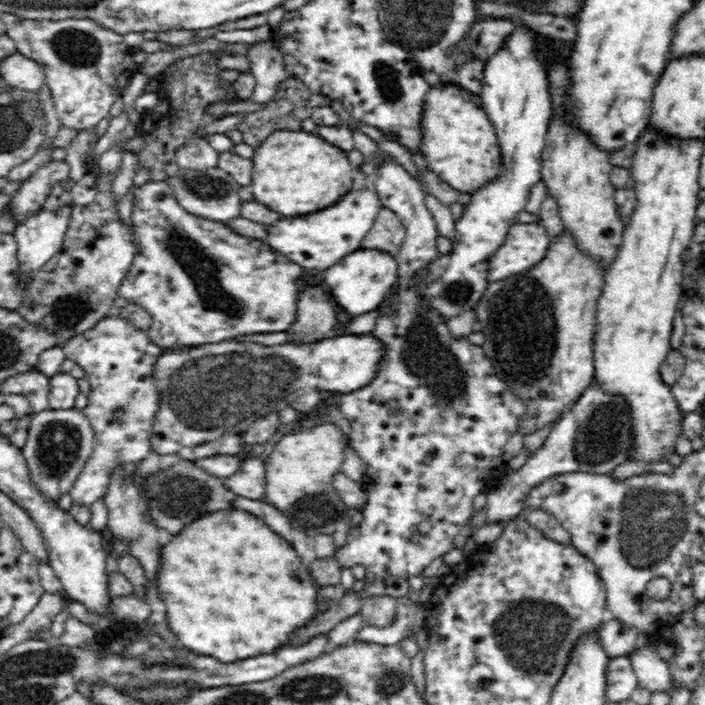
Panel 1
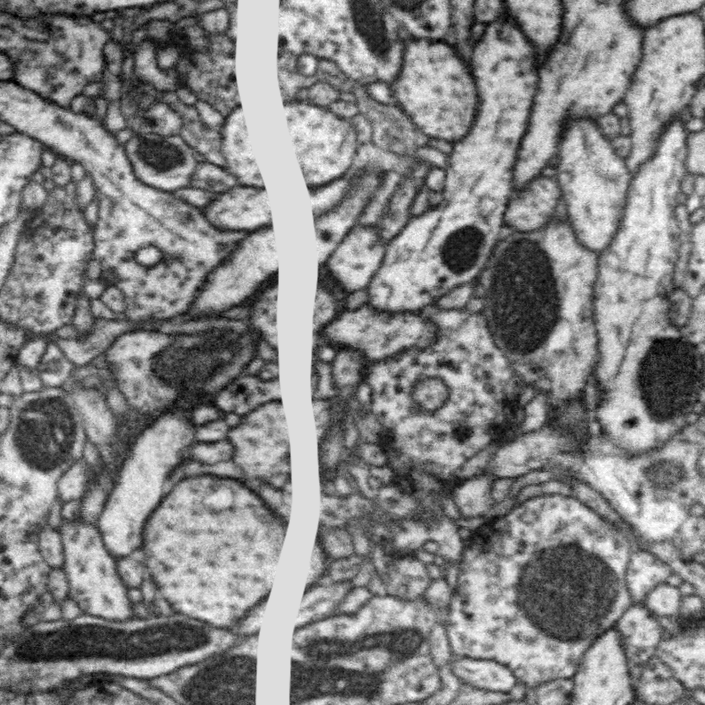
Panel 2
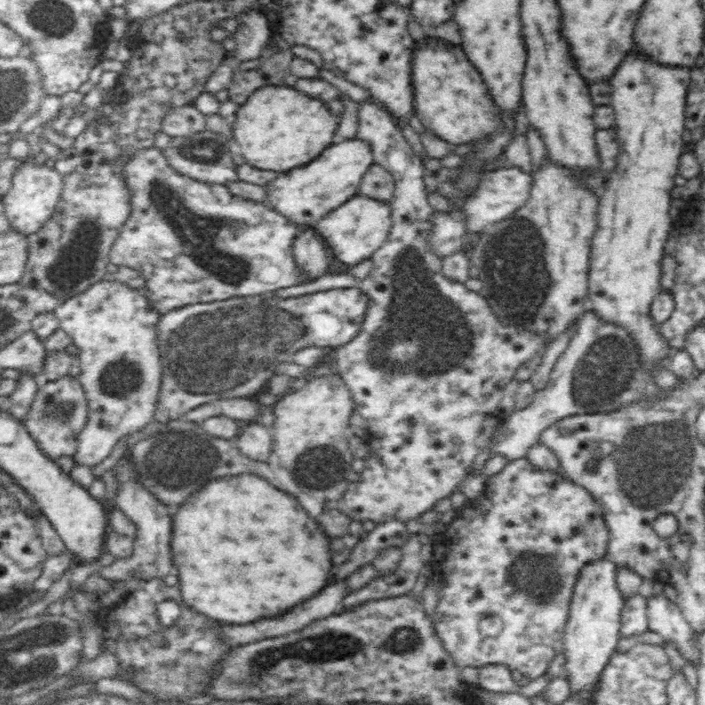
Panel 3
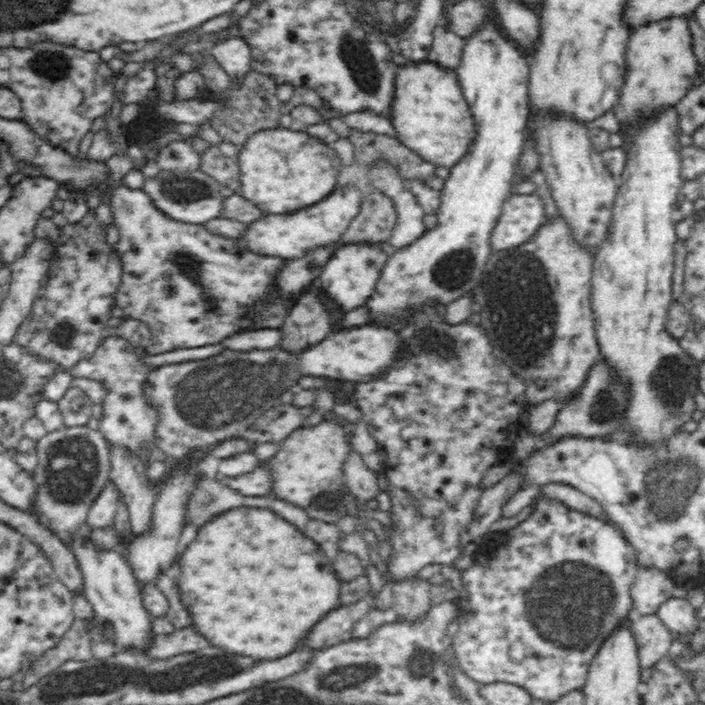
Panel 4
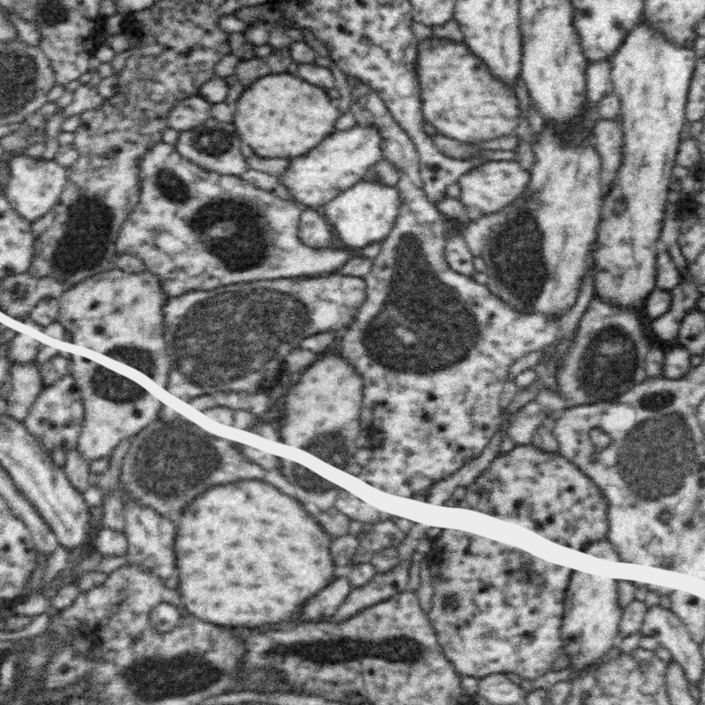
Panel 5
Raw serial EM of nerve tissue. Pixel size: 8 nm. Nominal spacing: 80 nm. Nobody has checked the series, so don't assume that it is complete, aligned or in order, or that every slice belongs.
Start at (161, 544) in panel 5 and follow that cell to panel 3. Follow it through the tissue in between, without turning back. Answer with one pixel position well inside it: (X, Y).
(151, 559)

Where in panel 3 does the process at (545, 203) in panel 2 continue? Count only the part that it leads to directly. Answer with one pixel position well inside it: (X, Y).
(500, 193)

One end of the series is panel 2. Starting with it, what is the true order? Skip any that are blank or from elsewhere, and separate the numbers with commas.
2, 4, 1, 3, 5

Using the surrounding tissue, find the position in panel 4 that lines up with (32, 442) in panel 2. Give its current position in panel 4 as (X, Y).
(58, 485)

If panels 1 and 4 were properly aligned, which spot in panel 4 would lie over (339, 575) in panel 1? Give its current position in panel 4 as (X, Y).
(364, 561)

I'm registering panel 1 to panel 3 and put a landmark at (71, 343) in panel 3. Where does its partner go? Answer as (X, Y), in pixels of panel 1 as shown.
(75, 371)

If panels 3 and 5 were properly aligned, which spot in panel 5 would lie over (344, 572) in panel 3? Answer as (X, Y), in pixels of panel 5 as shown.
(342, 577)

